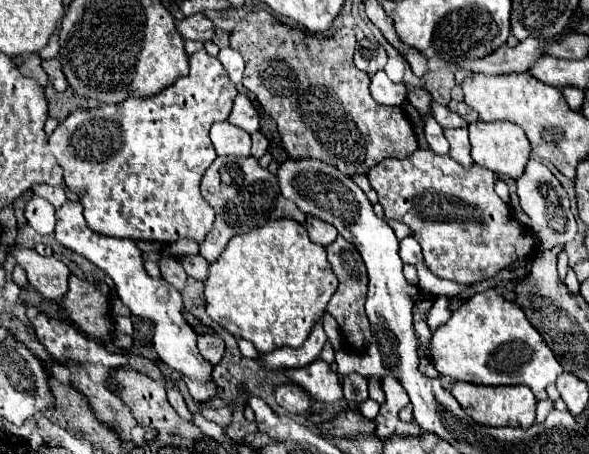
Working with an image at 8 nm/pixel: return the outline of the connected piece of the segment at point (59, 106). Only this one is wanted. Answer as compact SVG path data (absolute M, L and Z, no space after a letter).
M48 84L44 88L44 94L48 98L48 114L50 114L50 118L64 120L70 112L74 112L78 108L86 108L86 100L76 96L70 88L64 90L64 92L58 92L54 86Z

